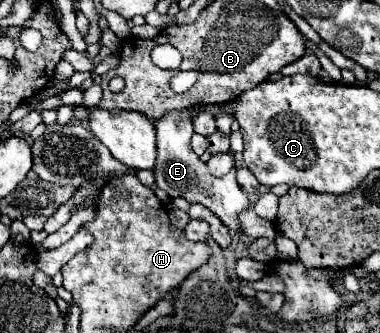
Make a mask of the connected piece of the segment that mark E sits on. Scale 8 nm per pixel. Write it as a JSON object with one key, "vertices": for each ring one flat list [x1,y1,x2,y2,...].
{"vertices":[[187,110,179,112,169,112,155,124,157,130,157,166,155,166,155,184,169,194,169,198,185,198,189,202,199,202,213,210,215,216,221,218,221,222,231,228,241,232,239,222,237,222,237,212,245,210,249,204,247,194,239,188,235,174,227,174,223,178,211,176,207,172,207,164,195,156,191,150,191,136,193,136,193,124,191,118,187,116]]}

